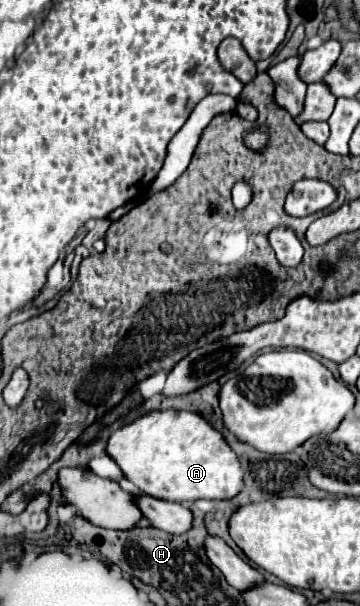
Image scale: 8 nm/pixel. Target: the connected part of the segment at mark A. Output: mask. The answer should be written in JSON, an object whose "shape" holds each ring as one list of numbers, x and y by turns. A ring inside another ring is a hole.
{"shape":[[148,412,112,430,106,452,140,492,154,498,170,502,194,502,200,498,226,500,242,490,242,466,238,466,238,458,226,446,220,432,194,412]]}

